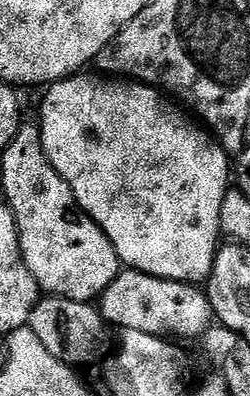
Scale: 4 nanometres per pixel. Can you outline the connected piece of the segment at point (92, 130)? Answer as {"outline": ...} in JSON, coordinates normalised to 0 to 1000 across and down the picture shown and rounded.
{"outline":[[[340,189],[192,215],[156,301],[180,394],[284,470],[308,523],[428,591],[504,679],[736,717],[832,710],[888,604],[876,530],[892,490],[924,470],[916,386],[800,311],[768,313],[744,285],[632,225],[512,197]]]}

